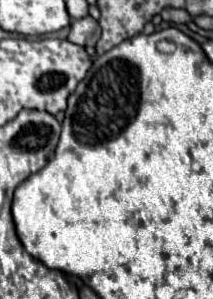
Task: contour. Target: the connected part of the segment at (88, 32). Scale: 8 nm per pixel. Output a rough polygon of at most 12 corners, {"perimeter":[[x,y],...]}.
{"perimeter":[[91,16],[73,20],[69,40],[93,46],[101,32]]}

